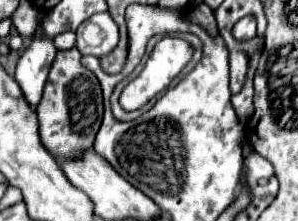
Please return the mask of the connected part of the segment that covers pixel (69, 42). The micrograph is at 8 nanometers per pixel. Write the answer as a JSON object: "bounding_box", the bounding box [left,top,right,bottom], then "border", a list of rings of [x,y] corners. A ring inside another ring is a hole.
{"bounding_box":[53,31,75,49],"border":[[[73,31],[59,33],[57,37],[53,37],[53,45],[57,49],[71,49],[71,47],[75,47],[75,33]]]}

